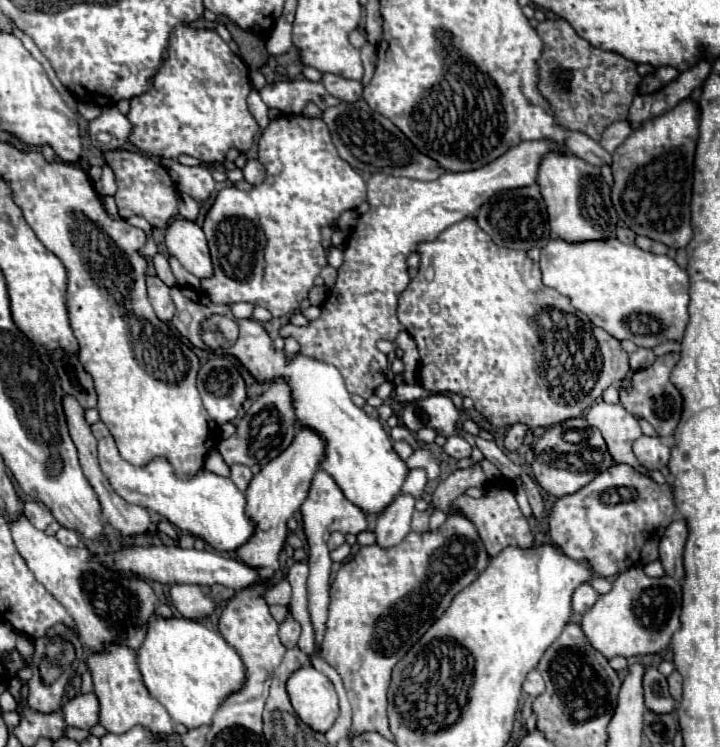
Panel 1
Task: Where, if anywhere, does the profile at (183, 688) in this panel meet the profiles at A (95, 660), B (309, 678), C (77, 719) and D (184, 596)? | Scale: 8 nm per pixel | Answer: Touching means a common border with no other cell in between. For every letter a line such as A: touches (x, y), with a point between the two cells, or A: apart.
A: touches (150, 692)
B: apart
C: apart
D: touches (190, 618)

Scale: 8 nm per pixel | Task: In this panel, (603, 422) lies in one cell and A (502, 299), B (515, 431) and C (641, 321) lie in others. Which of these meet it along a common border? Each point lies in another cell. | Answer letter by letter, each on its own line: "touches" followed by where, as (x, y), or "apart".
A: touches (591, 405)
B: apart
C: apart

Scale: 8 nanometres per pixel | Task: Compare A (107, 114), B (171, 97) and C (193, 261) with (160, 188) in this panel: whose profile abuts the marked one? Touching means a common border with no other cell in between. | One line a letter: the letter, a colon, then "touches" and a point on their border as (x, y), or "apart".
A: touches (112, 150)
B: touches (146, 153)
C: touches (170, 222)

